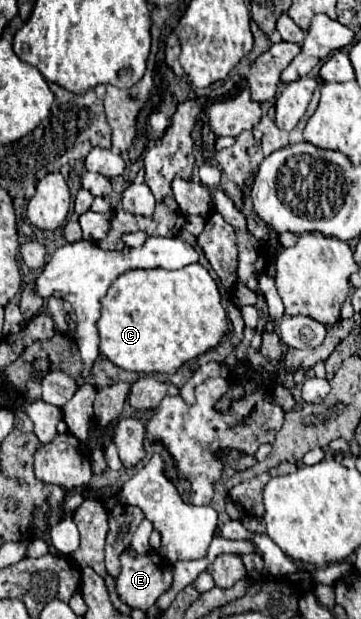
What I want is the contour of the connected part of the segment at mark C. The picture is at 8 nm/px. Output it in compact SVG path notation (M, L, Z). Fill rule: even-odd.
M192 263L184 269L178 269L178 271L168 271L168 269L130 269L126 273L122 273L108 289L106 297L102 299L102 317L98 321L98 331L100 331L100 353L114 361L114 365L126 369L126 371L136 371L136 373L176 373L186 361L206 353L208 349L214 349L228 333L228 319L226 319L226 311L222 307L222 301L220 301L220 291L218 291L218 285L216 281L212 279L212 275L200 265L200 263Z

